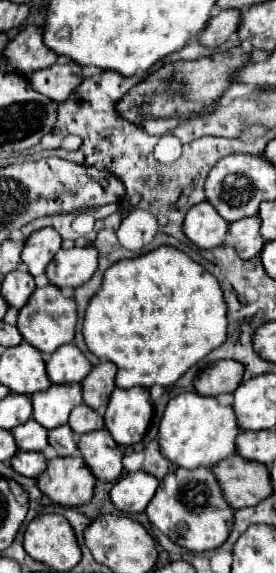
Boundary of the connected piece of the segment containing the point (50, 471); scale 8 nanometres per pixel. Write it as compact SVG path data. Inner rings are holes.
M55 457L37 477L37 485L55 503L79 507L93 499L95 477L81 457Z

